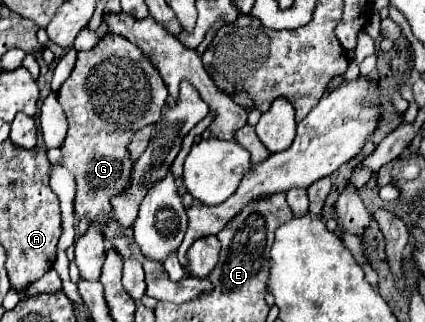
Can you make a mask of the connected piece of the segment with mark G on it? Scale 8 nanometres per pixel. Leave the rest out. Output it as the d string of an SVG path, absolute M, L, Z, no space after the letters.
M107 32L97 46L87 52L79 52L77 64L71 76L63 82L57 92L57 100L63 106L63 112L69 122L67 138L63 140L61 162L73 174L77 182L75 192L75 214L77 218L87 218L89 224L103 214L111 214L111 194L119 194L119 190L127 190L127 182L131 182L131 156L127 154L127 146L135 132L147 124L155 124L161 118L161 110L169 98L167 86L163 84L159 72L153 68L149 58L125 38Z

